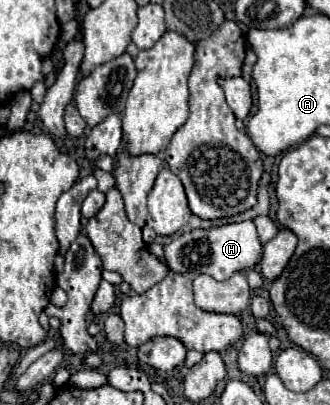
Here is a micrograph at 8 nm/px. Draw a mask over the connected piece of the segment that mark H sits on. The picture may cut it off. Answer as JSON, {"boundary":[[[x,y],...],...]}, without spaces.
{"boundary":[[[253,221],[227,223],[211,229],[193,229],[179,231],[173,235],[171,243],[163,245],[165,263],[171,271],[177,273],[205,273],[217,281],[225,281],[235,271],[247,271],[257,265],[261,259],[261,241],[257,237],[257,229]]]}

